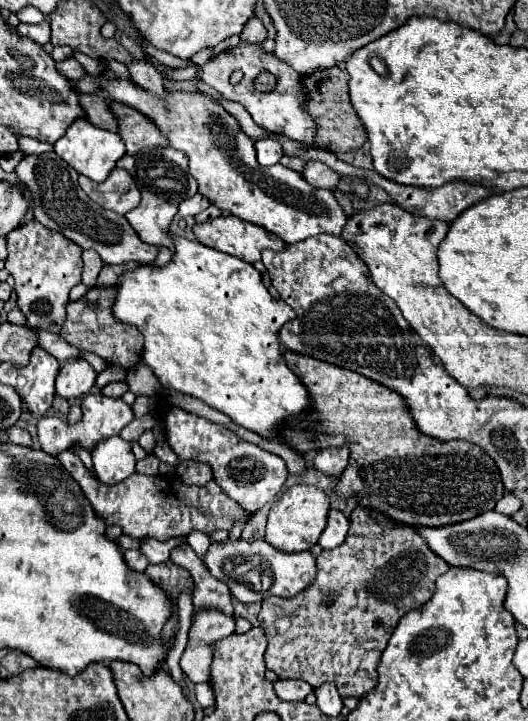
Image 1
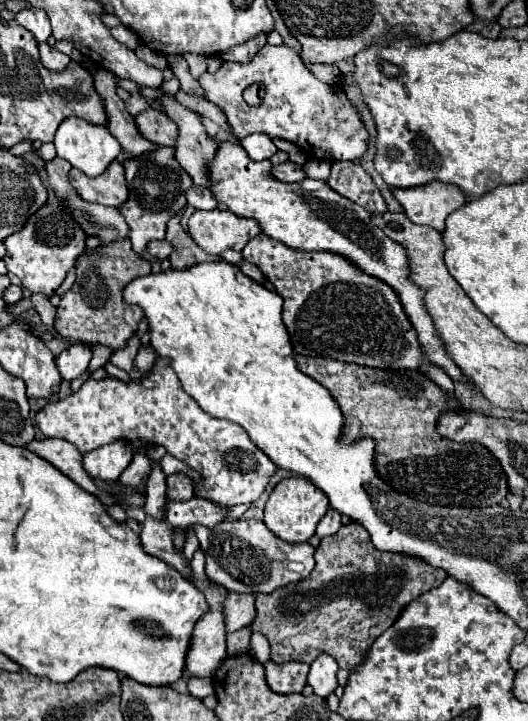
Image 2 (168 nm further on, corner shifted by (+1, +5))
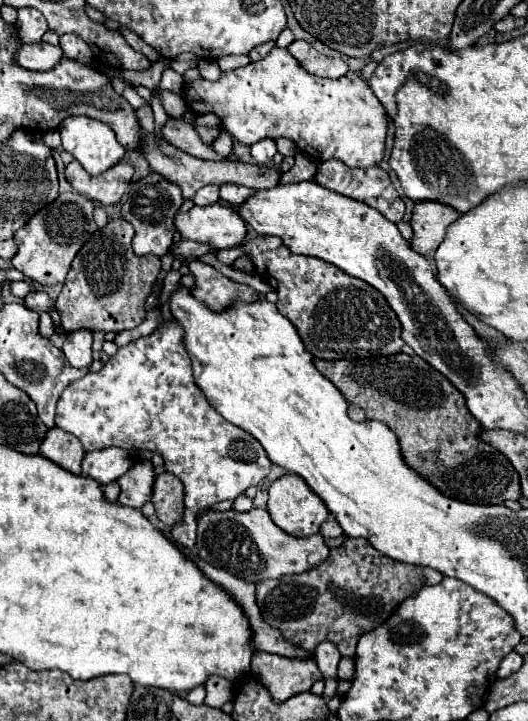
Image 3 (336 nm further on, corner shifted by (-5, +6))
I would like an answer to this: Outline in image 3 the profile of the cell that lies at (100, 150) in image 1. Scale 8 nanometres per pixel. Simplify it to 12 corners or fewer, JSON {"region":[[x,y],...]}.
{"region":[[66,117],[62,145],[90,175],[122,161],[126,149],[106,123]]}

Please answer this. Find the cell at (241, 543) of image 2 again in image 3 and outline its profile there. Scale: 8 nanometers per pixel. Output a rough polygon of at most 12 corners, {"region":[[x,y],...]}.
{"region":[[266,509],[208,511],[196,555],[256,583],[312,569],[320,533],[292,537]]}

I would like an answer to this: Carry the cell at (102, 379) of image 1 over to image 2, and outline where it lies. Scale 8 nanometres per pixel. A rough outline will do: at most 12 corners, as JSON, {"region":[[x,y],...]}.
{"region":[[104,346],[92,348],[88,372],[104,368],[112,358]]}

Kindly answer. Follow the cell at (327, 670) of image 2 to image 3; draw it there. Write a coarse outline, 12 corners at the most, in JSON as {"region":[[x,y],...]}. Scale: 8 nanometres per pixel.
{"region":[[332,641],[316,645],[314,661],[324,679],[336,677],[340,651]]}

